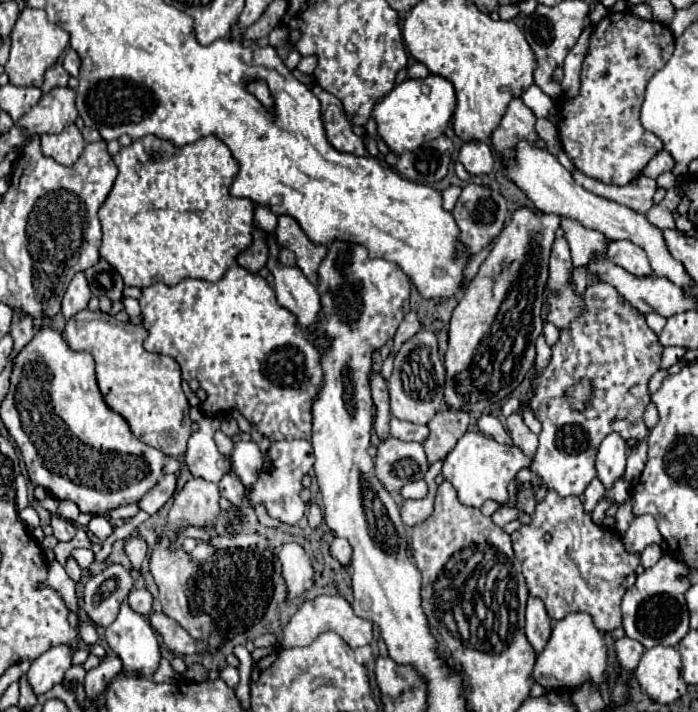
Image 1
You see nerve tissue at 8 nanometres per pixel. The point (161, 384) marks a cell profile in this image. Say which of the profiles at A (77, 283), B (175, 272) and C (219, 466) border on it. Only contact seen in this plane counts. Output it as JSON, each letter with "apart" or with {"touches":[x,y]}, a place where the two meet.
{"A":{"touches":[75,313]},"B":"apart","C":{"touches":[186,443]}}

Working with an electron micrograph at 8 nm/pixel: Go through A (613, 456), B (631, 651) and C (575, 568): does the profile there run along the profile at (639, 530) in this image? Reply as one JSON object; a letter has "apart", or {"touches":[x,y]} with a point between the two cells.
{"A":"apart","B":"apart","C":{"touches":[626,548]}}

